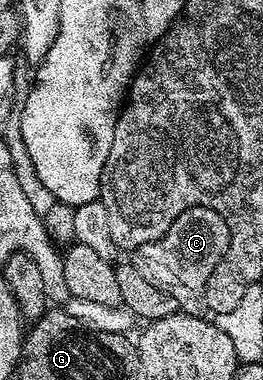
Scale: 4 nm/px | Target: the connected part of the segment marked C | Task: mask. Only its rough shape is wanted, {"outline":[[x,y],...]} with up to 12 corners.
{"outline":[[195,206],[131,263],[180,311],[206,311],[228,245],[215,210]]}

